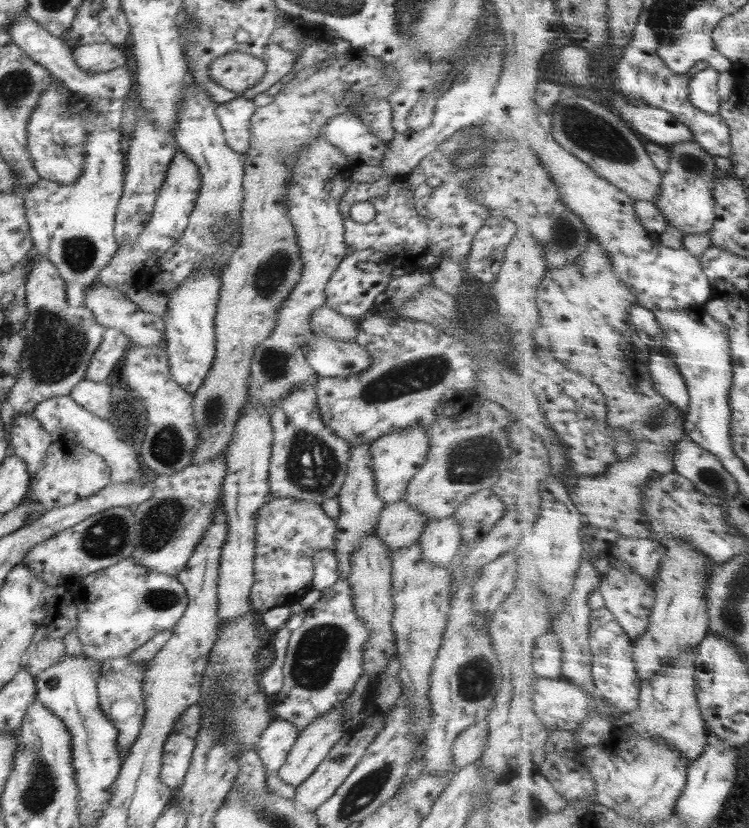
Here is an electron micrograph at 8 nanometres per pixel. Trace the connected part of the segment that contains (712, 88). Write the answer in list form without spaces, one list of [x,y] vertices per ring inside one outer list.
[[[710,67],[699,72],[691,82],[689,99],[694,106],[710,114],[719,114],[723,103],[720,99],[720,88],[718,88],[720,73],[716,68]]]

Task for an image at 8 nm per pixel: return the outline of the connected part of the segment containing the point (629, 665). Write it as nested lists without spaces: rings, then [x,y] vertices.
[[[607,606],[592,613],[591,648],[593,652],[596,687],[612,707],[631,713],[641,707],[643,681],[638,674],[638,665],[634,661],[635,642],[626,632],[624,625]]]

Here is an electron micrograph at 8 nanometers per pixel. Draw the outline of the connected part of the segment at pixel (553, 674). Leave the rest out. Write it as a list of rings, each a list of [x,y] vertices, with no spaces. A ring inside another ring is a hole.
[[[552,630],[538,640],[535,651],[536,673],[544,679],[564,678],[564,656],[565,649],[562,647],[562,641],[558,639],[558,635]]]

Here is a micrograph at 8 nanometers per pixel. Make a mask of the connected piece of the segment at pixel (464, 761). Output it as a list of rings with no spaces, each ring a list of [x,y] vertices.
[[[484,719],[465,728],[454,739],[451,754],[458,770],[478,762],[487,743],[488,731],[488,723]]]

